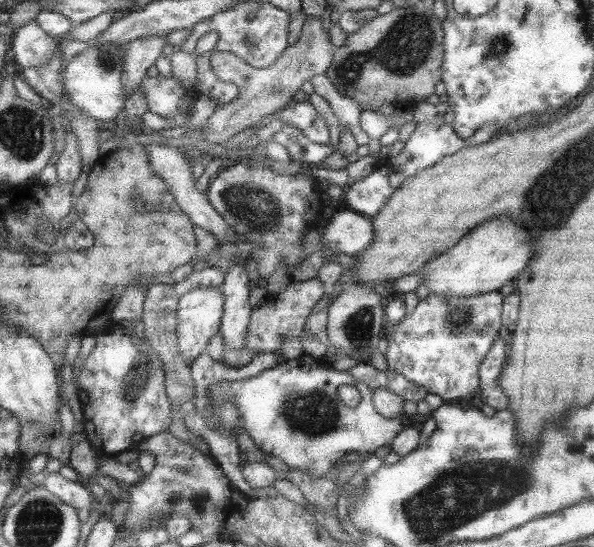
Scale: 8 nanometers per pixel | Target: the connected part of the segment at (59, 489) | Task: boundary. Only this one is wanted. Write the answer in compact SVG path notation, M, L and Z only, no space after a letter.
M59 472L46 474L46 476L42 486L75 510L91 509L95 504L94 495L80 482L71 482L63 478Z

